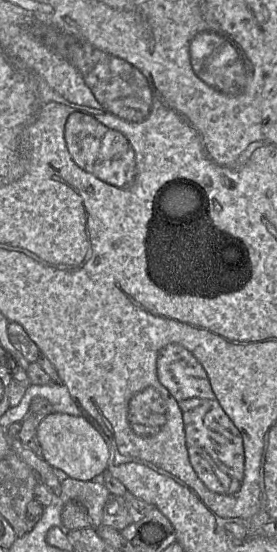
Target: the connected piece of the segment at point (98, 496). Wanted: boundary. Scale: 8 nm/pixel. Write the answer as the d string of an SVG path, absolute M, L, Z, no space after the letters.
M67 478L61 482L60 498L64 504L74 501L82 505L91 520L91 527L102 525L103 508L110 492L104 484Z

